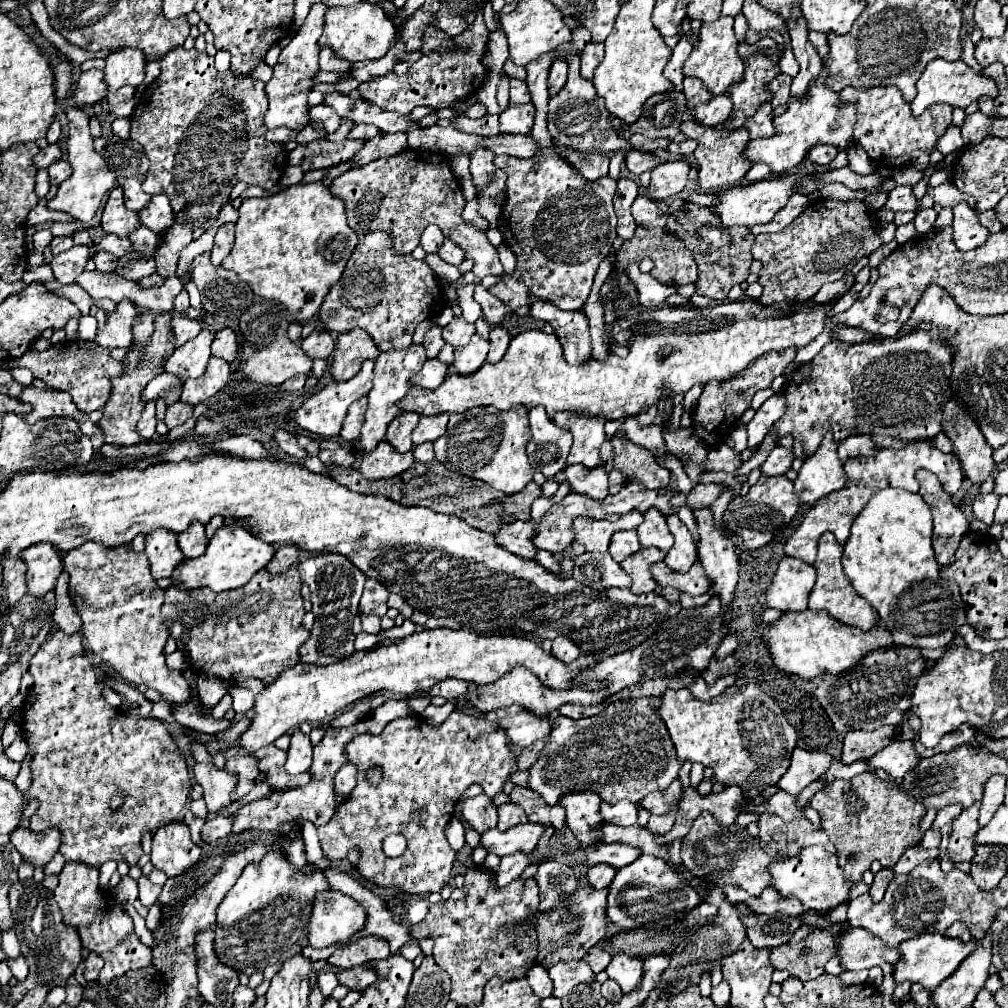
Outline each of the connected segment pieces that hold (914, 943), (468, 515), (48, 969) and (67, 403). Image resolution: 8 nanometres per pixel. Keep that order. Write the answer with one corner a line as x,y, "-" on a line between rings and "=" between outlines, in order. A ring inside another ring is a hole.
932,933
932,935
920,935
916,939
908,939
904,943
900,943
898,951
900,951
900,963
896,963
896,967
892,969
892,979
896,983
902,981
910,981
910,983
920,983
924,989
934,991
948,975
954,973
954,969
976,949
976,943
962,943
960,939
952,939
940,933
=
436,459
430,463
414,463
414,467
410,467
408,471
402,471
398,477
386,479
386,481
370,481
370,479
364,479
360,475
360,471
354,467
346,469
346,467
336,467
336,465
328,465
328,475
334,481
338,481
340,485
348,487
350,491
368,493
368,495
384,495
402,505
430,507
432,511
452,513
452,515
464,519
468,525
484,529
488,533
498,531
502,523
510,523
516,519
530,521
530,505
536,497
540,497
540,487
534,481
528,483
524,487
524,491
518,491
516,495
506,495
502,491
496,491
496,489
484,485
478,479
470,479
470,477
448,471
=
34,879
26,881
16,881
10,887
8,893
12,917
14,917
14,931
18,935
20,947
22,947
22,957
28,961
30,975
26,981
16,983
10,989
10,997
14,1001
20,1001
32,987
36,985
46,985
46,987
56,987
64,985
66,979
76,971
78,963
82,961
82,947
80,947
80,937
72,927
66,927
64,917
60,915
60,909
56,907
52,891
48,891
44,885
36,883
=
34,385
24,387
20,397
22,403
32,405
32,411
28,415
22,415
22,419
26,423
36,423
38,419
46,419
46,417
54,417
54,415
68,415
74,417
78,423
82,423
86,417
84,413
80,413
76,409
76,405
72,403
72,397
64,391
50,391
48,387
38,389

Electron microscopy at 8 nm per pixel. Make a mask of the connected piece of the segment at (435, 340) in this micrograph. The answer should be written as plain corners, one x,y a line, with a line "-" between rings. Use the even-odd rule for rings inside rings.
432,325
430,327
430,331
426,333
426,337
424,337
424,349
426,349
426,355
428,355
428,359
432,359
432,357
436,357
438,353
440,353
440,349
442,349
442,345
444,345
444,339
442,339
442,327
440,325

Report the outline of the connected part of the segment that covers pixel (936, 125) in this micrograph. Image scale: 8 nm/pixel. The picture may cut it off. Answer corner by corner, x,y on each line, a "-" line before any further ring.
844,87
838,97
842,101
856,103
858,121
852,135
854,143
860,145
874,163
882,163
886,167
900,167
918,159
924,153
932,153
946,127
952,123
952,107
948,105
932,105
920,117
914,117
910,105
902,99
896,87

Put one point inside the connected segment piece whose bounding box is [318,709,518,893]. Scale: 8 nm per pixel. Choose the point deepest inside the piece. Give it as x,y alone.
426,767

